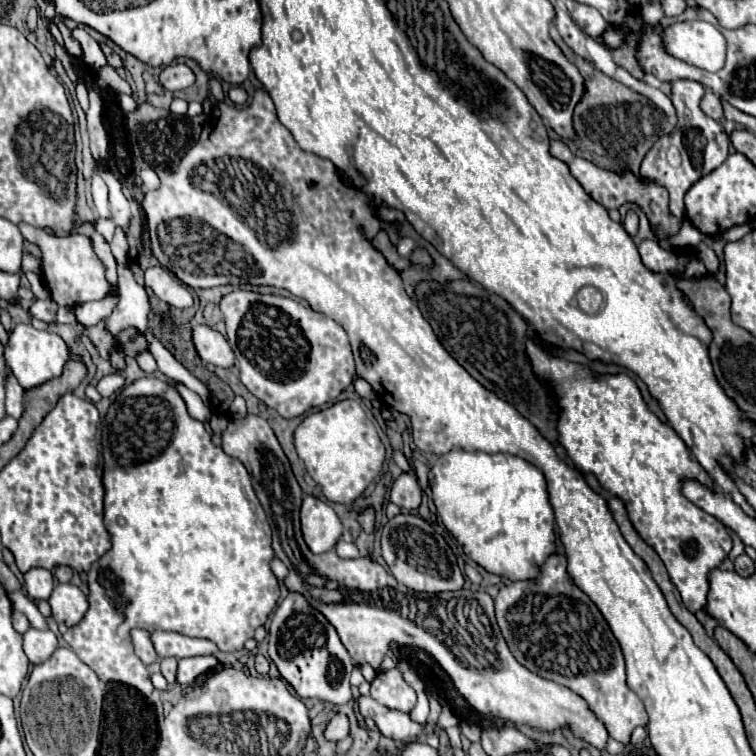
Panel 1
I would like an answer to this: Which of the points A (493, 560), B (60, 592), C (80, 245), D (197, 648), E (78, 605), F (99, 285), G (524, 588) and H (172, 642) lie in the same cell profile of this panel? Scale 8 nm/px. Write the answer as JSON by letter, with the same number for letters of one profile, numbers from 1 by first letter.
{"A":1,"B":2,"C":3,"D":4,"E":2,"F":3,"G":5,"H":4}

